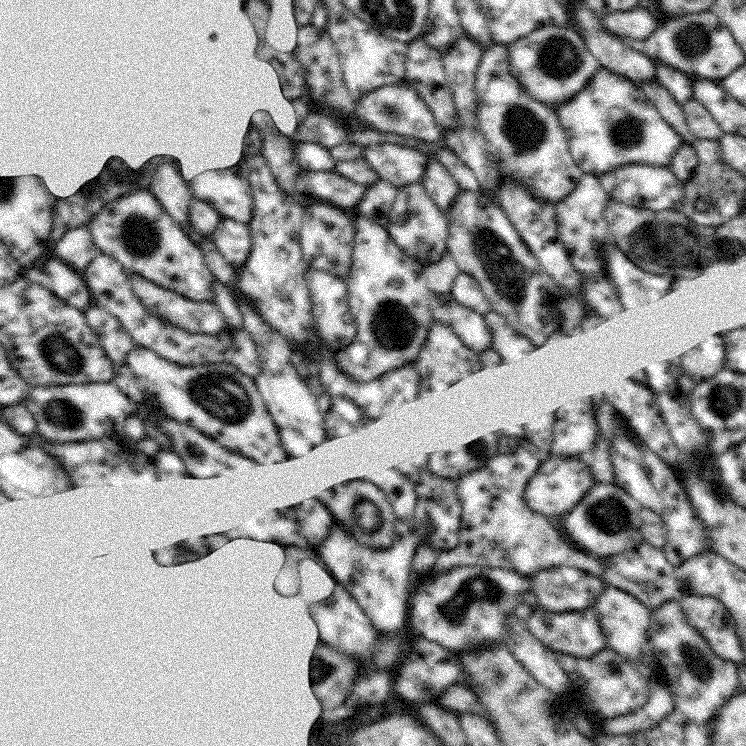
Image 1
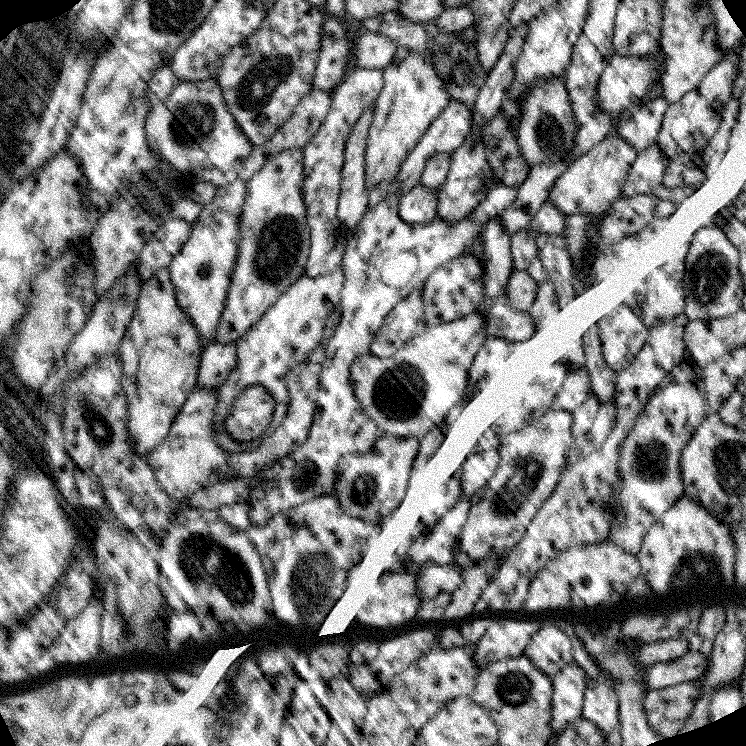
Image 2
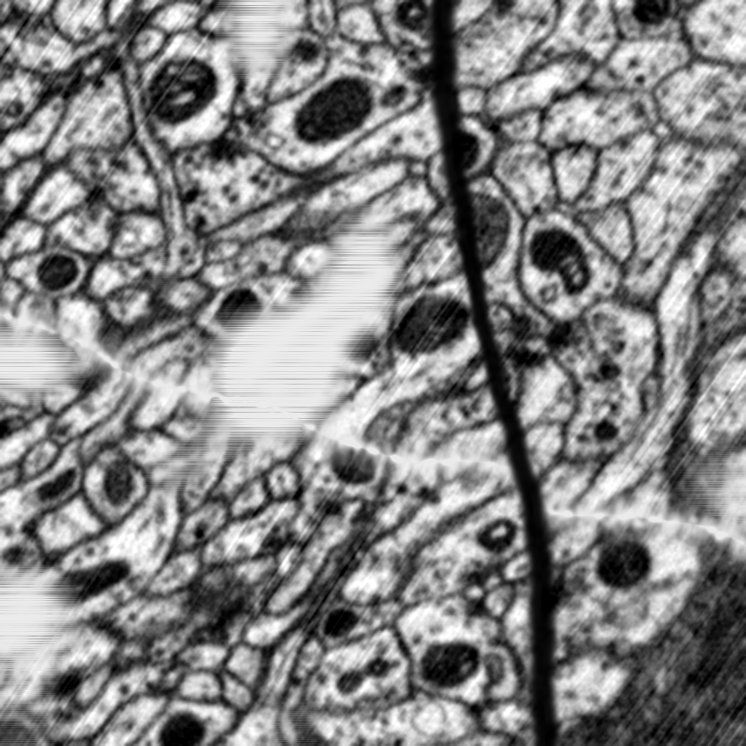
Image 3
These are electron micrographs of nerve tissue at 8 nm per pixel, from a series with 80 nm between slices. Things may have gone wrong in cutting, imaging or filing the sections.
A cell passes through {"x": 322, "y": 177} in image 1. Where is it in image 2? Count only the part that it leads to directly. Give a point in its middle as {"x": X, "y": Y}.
{"x": 497, "y": 267}

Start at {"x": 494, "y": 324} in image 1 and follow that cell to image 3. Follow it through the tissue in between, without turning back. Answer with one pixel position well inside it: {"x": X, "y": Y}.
{"x": 412, "y": 198}

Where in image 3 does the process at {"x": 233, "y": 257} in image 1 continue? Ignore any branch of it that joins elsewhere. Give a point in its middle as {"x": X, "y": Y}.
{"x": 283, "y": 483}

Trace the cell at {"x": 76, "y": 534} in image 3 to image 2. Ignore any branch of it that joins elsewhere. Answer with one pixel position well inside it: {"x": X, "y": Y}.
{"x": 625, "y": 79}

